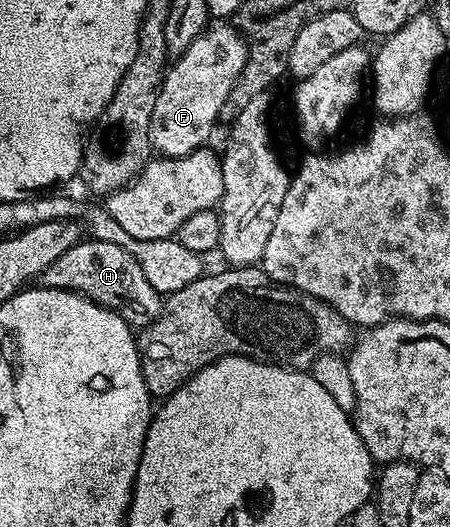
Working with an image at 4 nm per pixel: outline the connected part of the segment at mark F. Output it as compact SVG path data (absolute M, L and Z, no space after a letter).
M228 23L218 24L221 24L218 28L206 27L201 36L172 61L161 81L155 110L151 110L149 143L161 151L158 153L162 157L186 156L210 143L213 123L219 120L223 106L234 95L245 72L245 63L249 60L246 37L236 27L228 28L225 25Z

